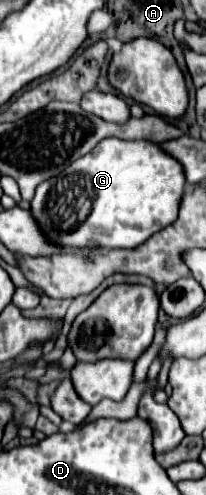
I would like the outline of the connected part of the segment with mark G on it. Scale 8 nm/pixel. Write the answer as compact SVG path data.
M104 138L88 156L72 162L64 172L44 180L36 188L32 200L32 214L44 234L56 244L98 246L98 248L136 248L152 234L172 224L178 216L178 204L184 194L184 168L176 158L164 154L154 142L124 142L120 138Z

